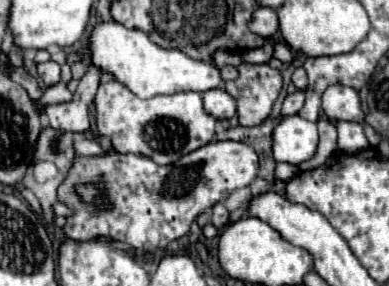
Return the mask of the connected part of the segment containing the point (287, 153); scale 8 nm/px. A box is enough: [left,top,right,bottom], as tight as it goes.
[272,115,318,165]

